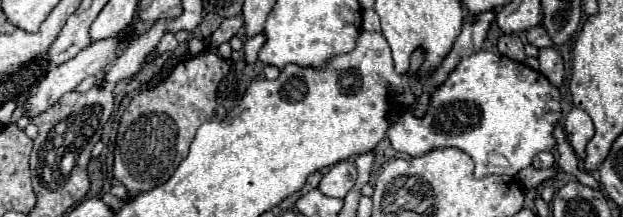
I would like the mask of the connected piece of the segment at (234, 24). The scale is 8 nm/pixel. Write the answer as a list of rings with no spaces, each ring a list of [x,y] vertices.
[[[225,18],[223,22],[221,22],[221,26],[207,38],[207,44],[211,46],[211,48],[217,48],[221,42],[229,42],[235,34],[237,34],[237,30],[243,26],[243,20],[241,18]]]

